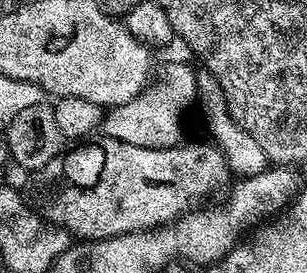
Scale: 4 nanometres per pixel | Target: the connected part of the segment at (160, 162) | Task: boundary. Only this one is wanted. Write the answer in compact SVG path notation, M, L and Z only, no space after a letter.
M105 134L95 138L68 146L57 157L53 157L49 165L30 176L30 206L38 211L42 219L54 227L63 228L68 236L79 241L111 239L114 235L128 235L134 231L148 231L166 225L190 212L202 195L221 186L223 178L228 178L229 175L225 157L211 141L184 141L177 147L145 149L141 145L129 145Z

